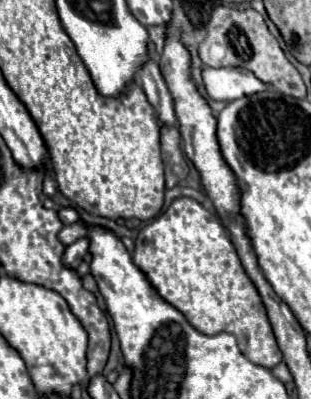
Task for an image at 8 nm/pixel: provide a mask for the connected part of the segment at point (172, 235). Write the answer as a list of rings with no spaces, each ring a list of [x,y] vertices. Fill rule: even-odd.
[[[175,199],[163,215],[139,231],[133,263],[145,273],[157,295],[179,309],[197,331],[205,335],[221,331],[235,335],[241,353],[255,365],[273,369],[283,361],[261,295],[245,273],[217,213],[205,209],[195,199]]]

